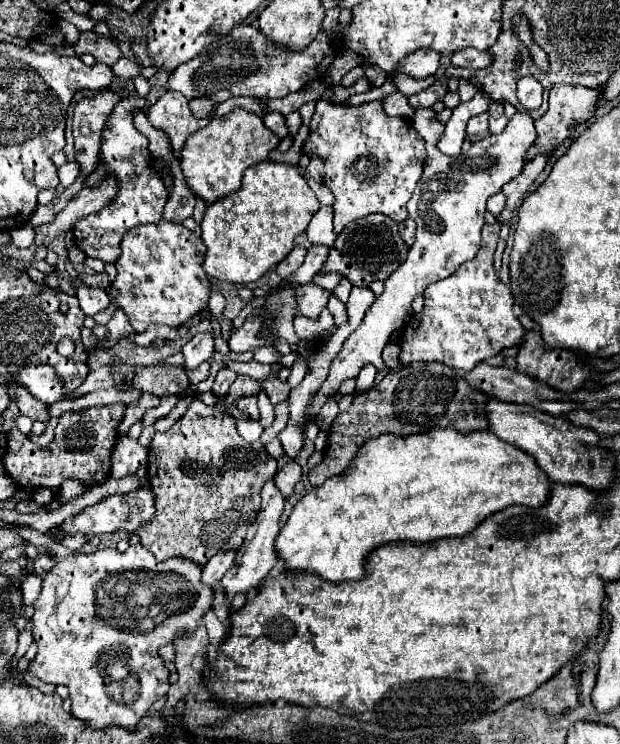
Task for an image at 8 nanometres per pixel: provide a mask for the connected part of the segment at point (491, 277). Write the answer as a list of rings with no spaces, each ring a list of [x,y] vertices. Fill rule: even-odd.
[[[501,223],[485,225],[479,253],[471,261],[465,261],[463,267],[459,267],[447,279],[439,279],[439,283],[431,283],[431,287],[427,287],[423,293],[423,311],[415,313],[401,333],[399,359],[403,365],[413,361],[439,361],[449,367],[469,371],[477,363],[497,355],[501,349],[519,345],[523,341],[525,329],[511,311],[511,291],[505,283],[501,283],[493,269],[499,227]]]

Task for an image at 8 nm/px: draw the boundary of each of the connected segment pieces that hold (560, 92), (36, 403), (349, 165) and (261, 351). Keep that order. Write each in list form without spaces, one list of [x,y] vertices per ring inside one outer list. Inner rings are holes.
[[[553,85],[553,89],[549,91],[549,109],[543,117],[539,117],[535,121],[535,129],[537,129],[537,139],[535,143],[527,149],[527,161],[531,161],[537,155],[549,155],[553,153],[573,131],[573,127],[577,123],[587,123],[595,111],[597,111],[597,103],[601,99],[601,89],[589,89],[589,87],[581,87],[581,85]]]
[[[19,388],[16,394],[17,406],[22,415],[28,416],[34,421],[45,421],[49,419],[48,406],[33,397],[24,388]]]
[[[319,101],[309,123],[309,137],[303,143],[303,151],[307,155],[317,155],[325,163],[323,183],[335,195],[335,231],[337,233],[347,223],[367,217],[371,213],[385,213],[395,221],[407,219],[405,205],[411,199],[411,191],[415,189],[427,159],[425,141],[415,131],[411,121],[385,115],[381,101],[371,101],[363,105],[337,105],[333,101]]]
[[[268,345],[253,351],[254,360],[263,364],[277,362],[281,354],[274,346]]]

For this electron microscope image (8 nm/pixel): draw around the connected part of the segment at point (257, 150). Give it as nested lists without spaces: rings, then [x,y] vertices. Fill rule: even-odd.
[[[233,109],[221,119],[213,119],[209,125],[195,131],[181,151],[179,161],[189,189],[195,195],[201,195],[207,203],[213,203],[223,195],[237,191],[243,173],[251,165],[265,161],[269,157],[269,151],[273,151],[279,141],[281,139],[265,127],[263,119],[247,109]]]

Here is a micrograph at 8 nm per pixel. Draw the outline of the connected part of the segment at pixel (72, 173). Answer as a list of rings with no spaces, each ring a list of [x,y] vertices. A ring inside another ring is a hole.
[[[65,163],[63,167],[59,167],[59,179],[61,179],[61,185],[63,187],[69,187],[73,185],[77,179],[81,177],[81,167],[79,163]]]

